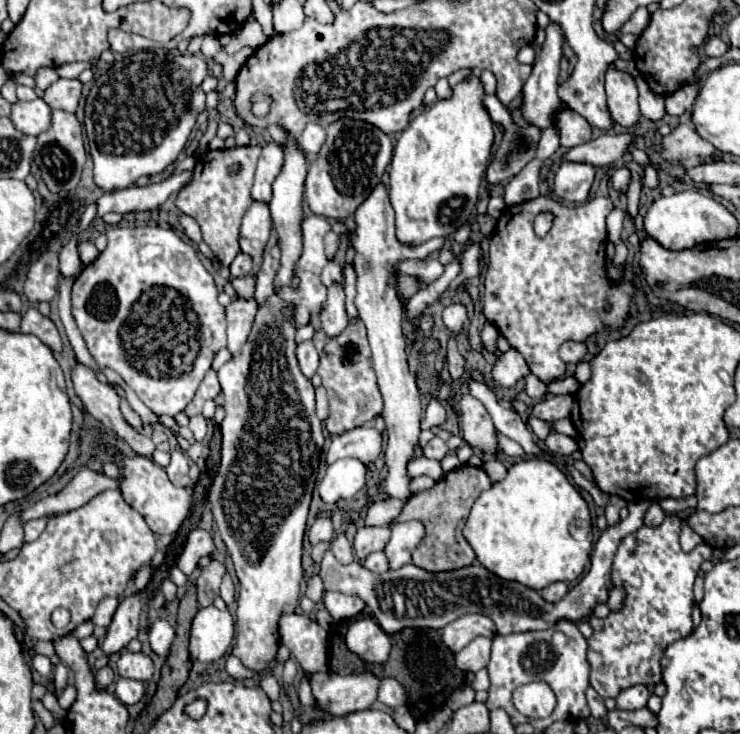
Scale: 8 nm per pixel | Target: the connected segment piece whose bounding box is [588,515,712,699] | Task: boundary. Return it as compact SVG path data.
M668 515L658 527L640 527L622 539L614 557L612 581L626 587L626 603L622 611L610 613L606 619L590 615L588 623L594 635L588 639L590 685L606 699L634 685L658 685L662 681L660 659L664 649L678 637L692 631L692 585L704 561L712 559L710 545L698 545L690 553L680 549L680 517Z

